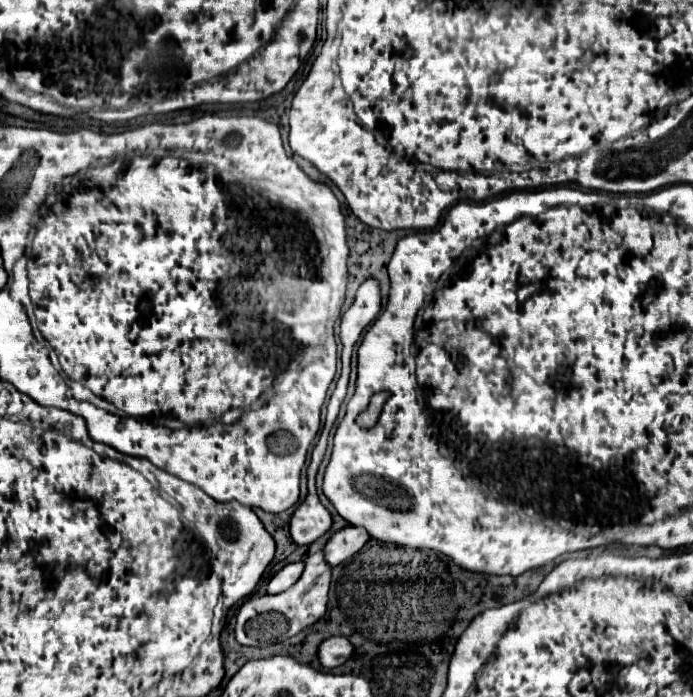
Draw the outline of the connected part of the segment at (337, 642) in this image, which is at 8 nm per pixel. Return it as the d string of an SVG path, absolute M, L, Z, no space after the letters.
M333 636L333 638L327 638L321 642L319 646L319 664L323 668L337 668L341 666L349 656L353 654L353 646L347 638L341 638L341 636Z

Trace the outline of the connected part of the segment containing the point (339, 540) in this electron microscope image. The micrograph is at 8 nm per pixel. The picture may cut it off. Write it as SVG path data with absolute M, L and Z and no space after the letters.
M345 526L343 530L335 532L325 548L323 548L323 554L327 558L327 564L329 566L337 566L339 562L343 562L345 558L353 556L355 550L359 550L359 546L363 546L365 542L369 540L369 534L365 528L359 528L359 526Z

